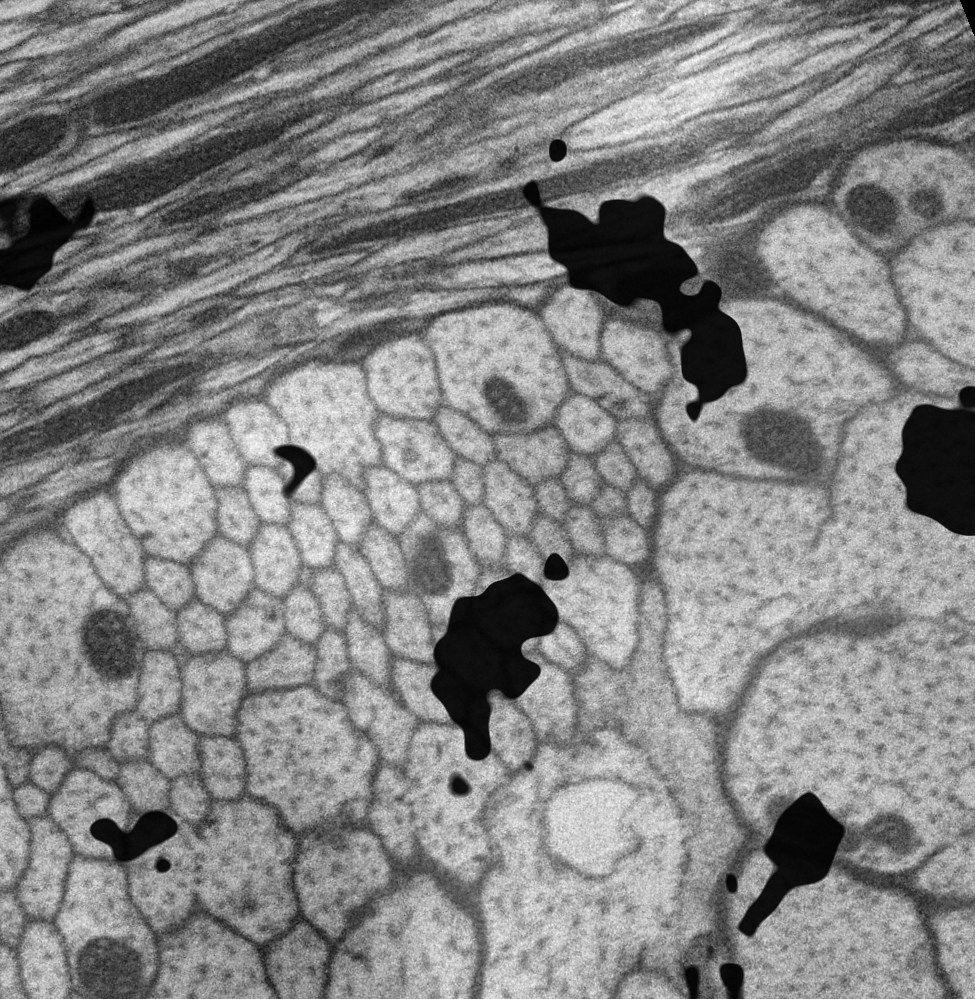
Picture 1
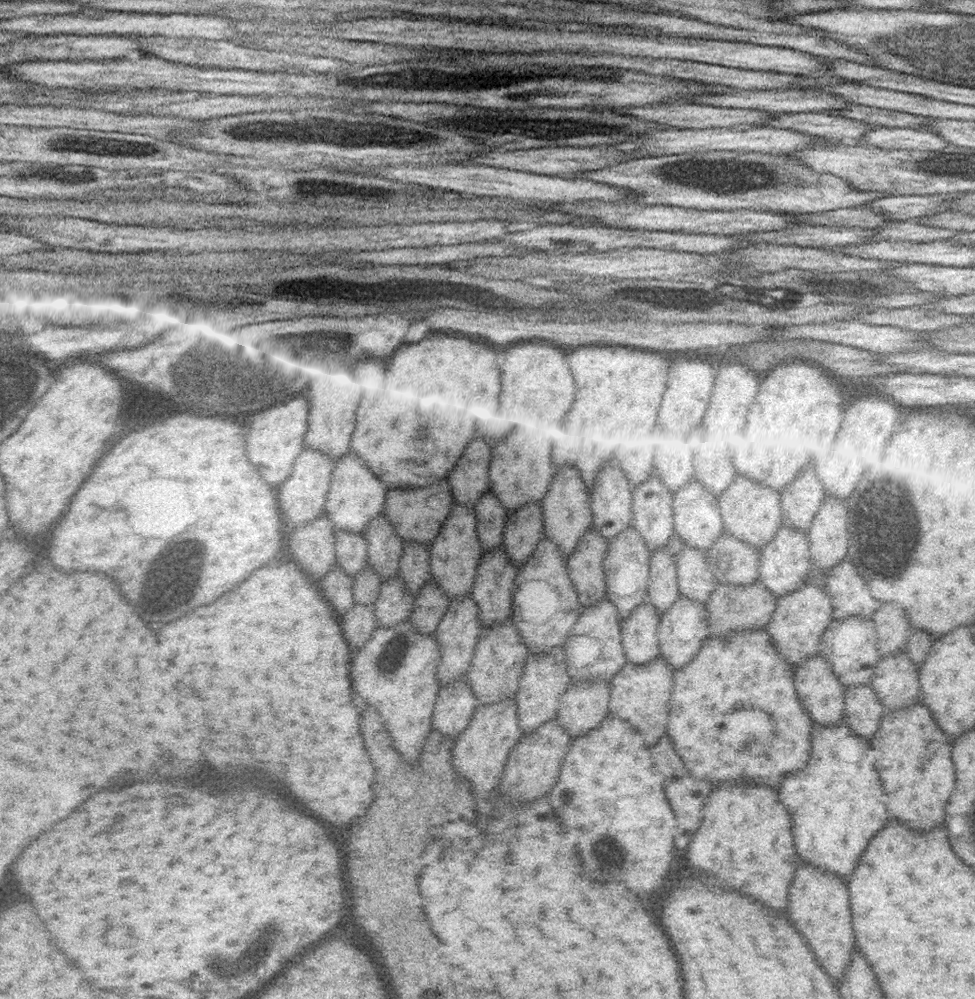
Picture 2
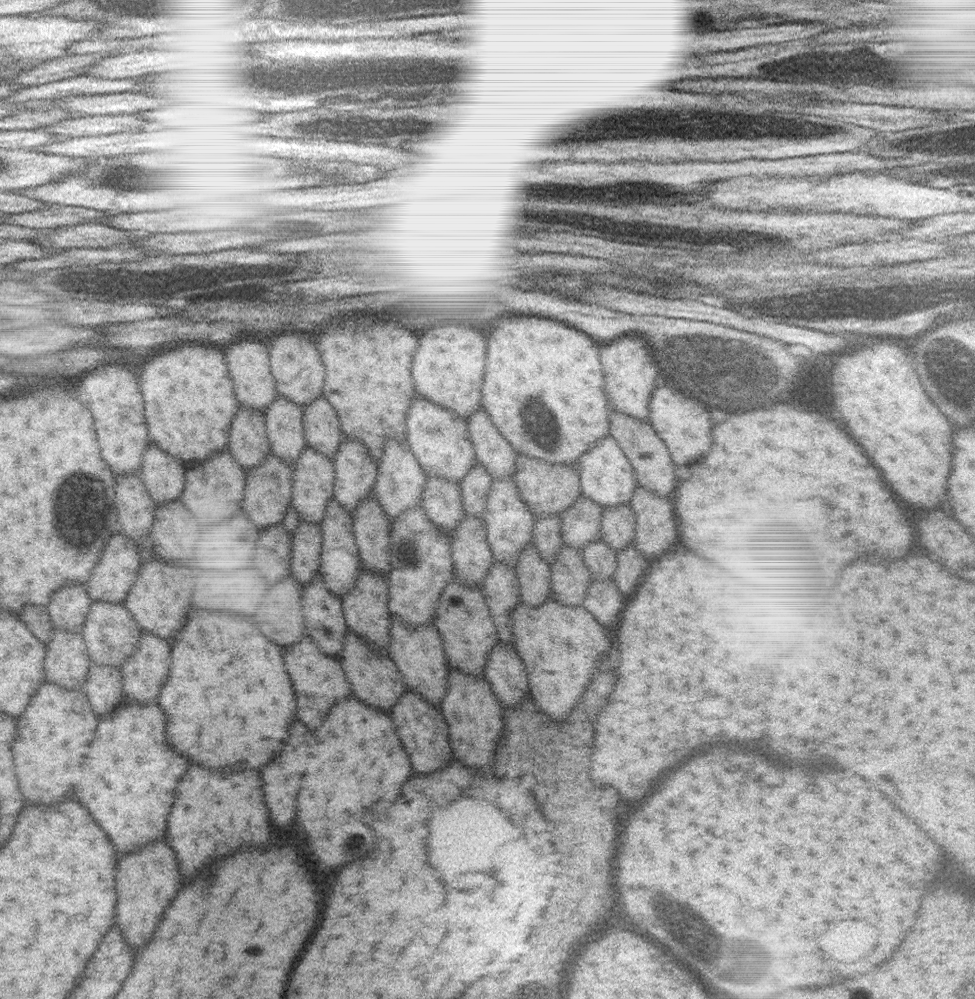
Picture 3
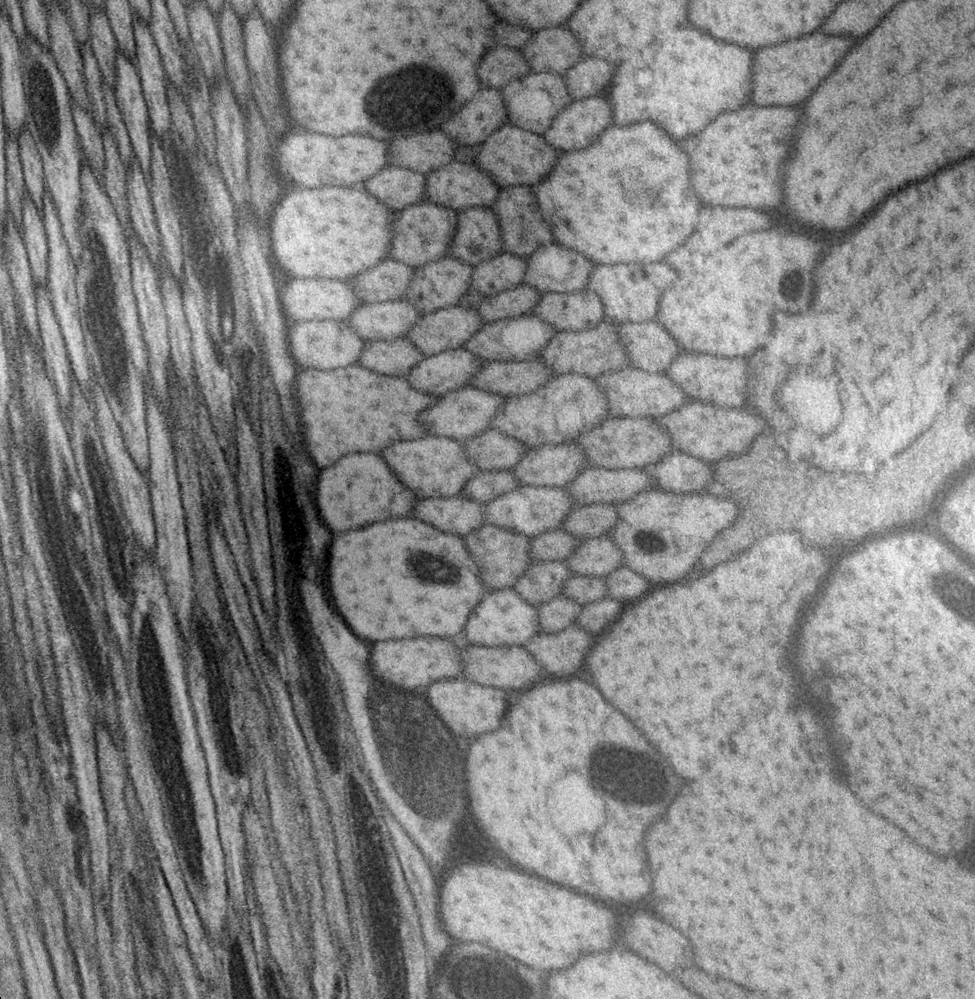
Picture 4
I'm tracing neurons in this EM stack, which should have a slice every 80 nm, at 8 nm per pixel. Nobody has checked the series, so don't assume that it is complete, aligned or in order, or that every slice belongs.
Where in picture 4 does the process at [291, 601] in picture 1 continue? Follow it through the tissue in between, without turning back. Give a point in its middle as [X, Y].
[503, 272]

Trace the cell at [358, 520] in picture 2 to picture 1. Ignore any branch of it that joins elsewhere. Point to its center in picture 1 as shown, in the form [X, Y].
[587, 428]

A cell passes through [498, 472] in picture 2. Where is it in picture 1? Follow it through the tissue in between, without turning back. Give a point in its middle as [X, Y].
[417, 450]

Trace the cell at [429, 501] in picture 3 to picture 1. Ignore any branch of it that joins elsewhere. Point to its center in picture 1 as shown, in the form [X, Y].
[443, 501]

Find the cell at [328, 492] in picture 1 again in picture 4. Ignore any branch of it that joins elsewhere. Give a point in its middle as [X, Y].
[435, 375]

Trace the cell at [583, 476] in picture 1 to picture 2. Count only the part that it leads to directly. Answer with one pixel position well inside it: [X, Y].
[383, 549]

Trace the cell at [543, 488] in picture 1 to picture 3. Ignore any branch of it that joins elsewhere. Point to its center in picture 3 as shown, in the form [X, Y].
[547, 537]

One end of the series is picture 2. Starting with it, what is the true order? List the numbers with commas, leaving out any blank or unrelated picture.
2, 4, 3, 1

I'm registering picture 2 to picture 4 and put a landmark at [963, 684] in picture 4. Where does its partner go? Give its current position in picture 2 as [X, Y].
[182, 915]

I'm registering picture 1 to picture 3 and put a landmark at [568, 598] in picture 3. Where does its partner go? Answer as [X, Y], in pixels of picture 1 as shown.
[598, 563]

